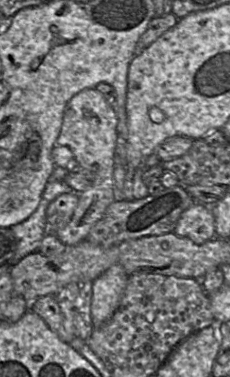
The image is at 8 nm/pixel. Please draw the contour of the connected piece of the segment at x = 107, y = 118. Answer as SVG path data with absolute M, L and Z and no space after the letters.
M85 89L75 94L67 103L60 134L56 144L67 146L74 154L75 164L94 175L92 185L79 194L79 203L68 224L56 232L57 238L66 246L85 240L91 228L104 215L108 206L115 201L114 167L116 163L118 118L104 95L96 90Z

